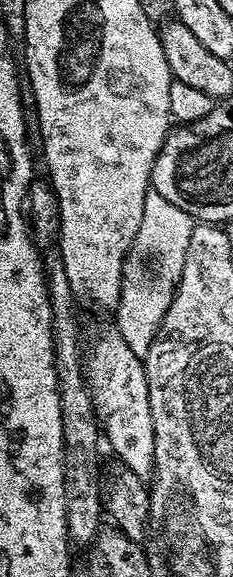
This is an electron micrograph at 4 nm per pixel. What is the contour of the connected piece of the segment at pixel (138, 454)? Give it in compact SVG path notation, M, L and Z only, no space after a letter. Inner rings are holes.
M111 334L112 336L104 336L100 340L96 341L94 344L94 348L91 350L89 356L87 353L85 362L84 362L84 369L85 369L85 379L89 389L89 392L92 395L93 404L96 407L96 413L99 420L99 423L102 427L103 435L105 436L107 445L108 442L113 450L113 452L118 456L118 461L123 467L128 468L131 470L133 474L139 480L148 482L152 479L153 474L153 464L154 464L154 424L153 419L150 413L150 400L149 400L149 386L148 386L148 379L145 376L145 370L143 366L143 361L141 357L134 354L133 350L130 349L130 346L127 346L125 340L120 337L118 334Z

